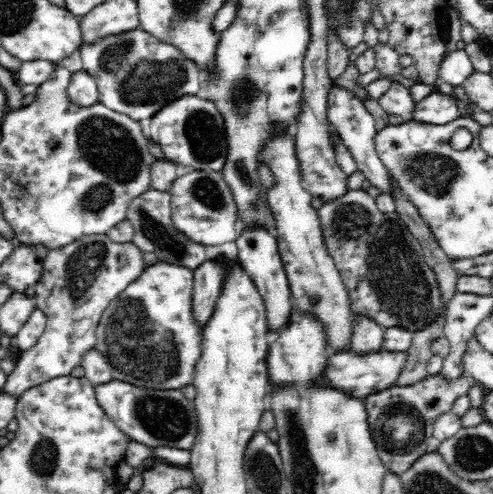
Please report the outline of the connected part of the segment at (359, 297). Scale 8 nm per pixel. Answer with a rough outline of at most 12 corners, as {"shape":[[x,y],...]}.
{"shape":[[362,188],[324,204],[352,311],[413,333],[441,309],[419,240]]}

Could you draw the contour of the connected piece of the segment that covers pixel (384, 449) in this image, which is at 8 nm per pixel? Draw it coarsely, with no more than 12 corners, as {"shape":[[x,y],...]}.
{"shape":[[418,383],[364,398],[380,459],[402,476],[433,434],[442,392]]}

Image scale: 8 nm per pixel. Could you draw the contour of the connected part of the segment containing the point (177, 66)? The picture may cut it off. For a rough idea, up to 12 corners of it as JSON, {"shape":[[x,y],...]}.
{"shape":[[141,27],[82,43],[99,102],[133,120],[199,90]]}

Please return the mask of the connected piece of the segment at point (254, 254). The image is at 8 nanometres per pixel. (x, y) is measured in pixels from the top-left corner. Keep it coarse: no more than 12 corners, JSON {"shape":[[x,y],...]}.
{"shape":[[240,227],[241,268],[264,299],[272,335],[292,316],[276,237]]}

